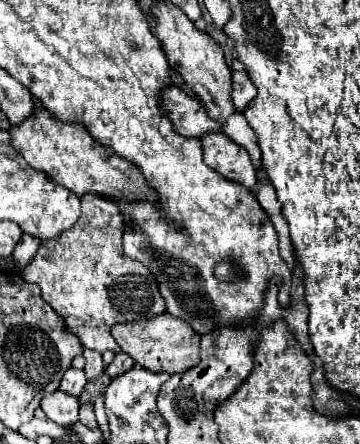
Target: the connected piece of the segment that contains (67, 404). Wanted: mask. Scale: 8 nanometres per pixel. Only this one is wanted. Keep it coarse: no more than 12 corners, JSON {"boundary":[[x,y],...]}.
{"boundary":[[55,391],[41,399],[47,419],[57,425],[79,421],[79,401]]}

